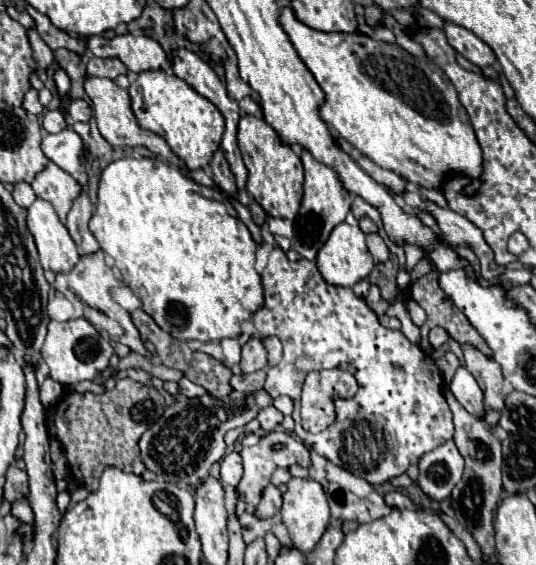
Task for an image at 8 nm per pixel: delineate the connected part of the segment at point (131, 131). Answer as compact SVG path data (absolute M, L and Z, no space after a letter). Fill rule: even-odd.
M87 77L87 81L85 81L85 91L87 91L87 95L89 95L91 101L93 101L93 113L95 113L95 119L97 119L97 127L99 127L101 135L103 135L111 145L119 145L119 147L125 147L125 145L127 145L127 147L143 145L143 147L147 147L153 155L165 159L169 165L175 165L175 167L179 167L179 169L187 169L187 167L183 165L183 161L169 149L167 141L165 141L161 135L151 133L151 131L145 133L145 131L139 127L139 123L137 123L137 119L135 119L135 115L133 115L133 111L131 111L131 99L129 99L127 89L117 87L111 79Z

